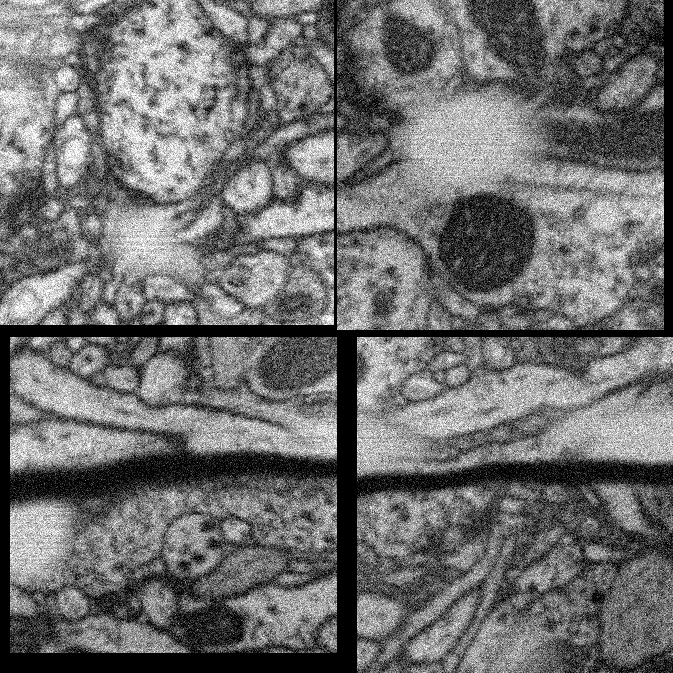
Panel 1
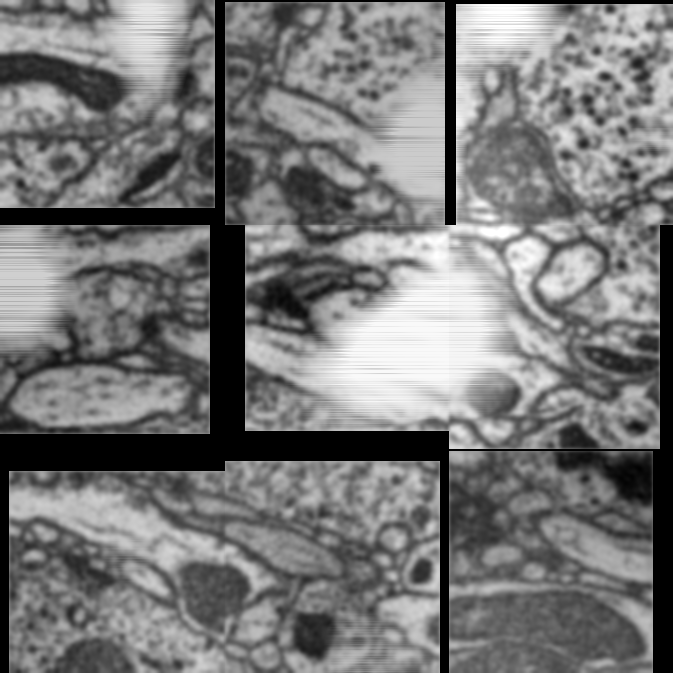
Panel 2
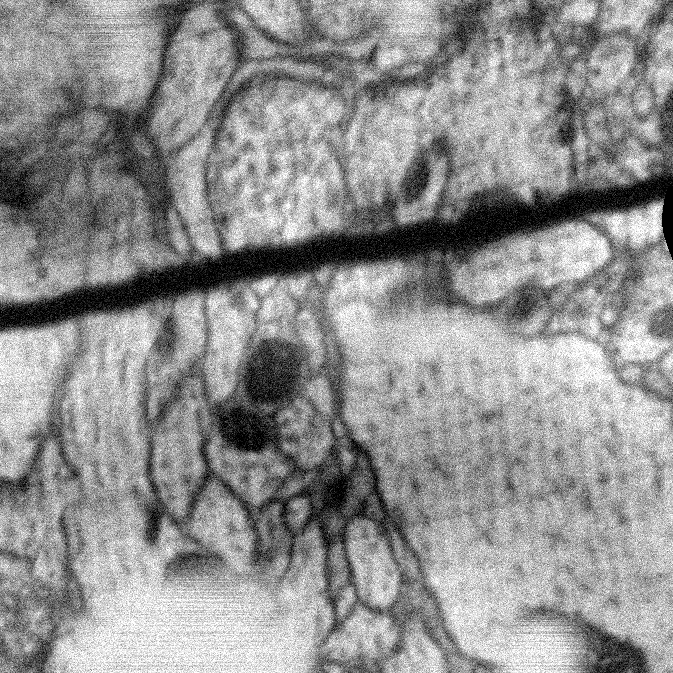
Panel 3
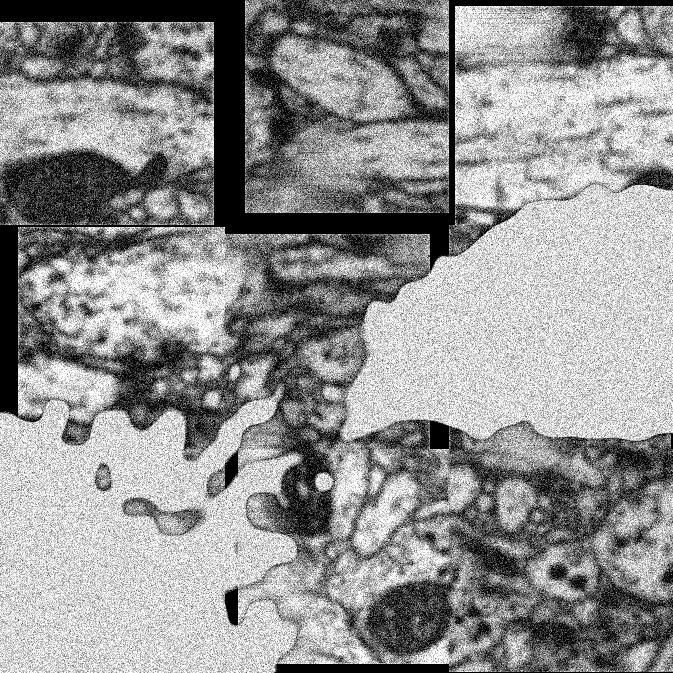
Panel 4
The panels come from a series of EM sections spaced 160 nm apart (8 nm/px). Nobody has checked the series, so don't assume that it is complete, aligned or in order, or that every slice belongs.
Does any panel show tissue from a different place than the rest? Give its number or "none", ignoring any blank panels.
3

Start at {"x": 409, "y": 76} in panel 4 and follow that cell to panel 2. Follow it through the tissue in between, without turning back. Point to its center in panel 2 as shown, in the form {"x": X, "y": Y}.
{"x": 496, "y": 430}

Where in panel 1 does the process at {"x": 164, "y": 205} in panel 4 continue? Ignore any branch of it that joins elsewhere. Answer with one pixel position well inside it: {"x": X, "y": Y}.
{"x": 247, "y": 190}

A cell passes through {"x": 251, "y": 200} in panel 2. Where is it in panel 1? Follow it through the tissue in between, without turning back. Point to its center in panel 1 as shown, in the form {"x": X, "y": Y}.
{"x": 253, "y": 281}

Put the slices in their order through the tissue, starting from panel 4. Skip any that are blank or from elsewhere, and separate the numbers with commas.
4, 2, 1

